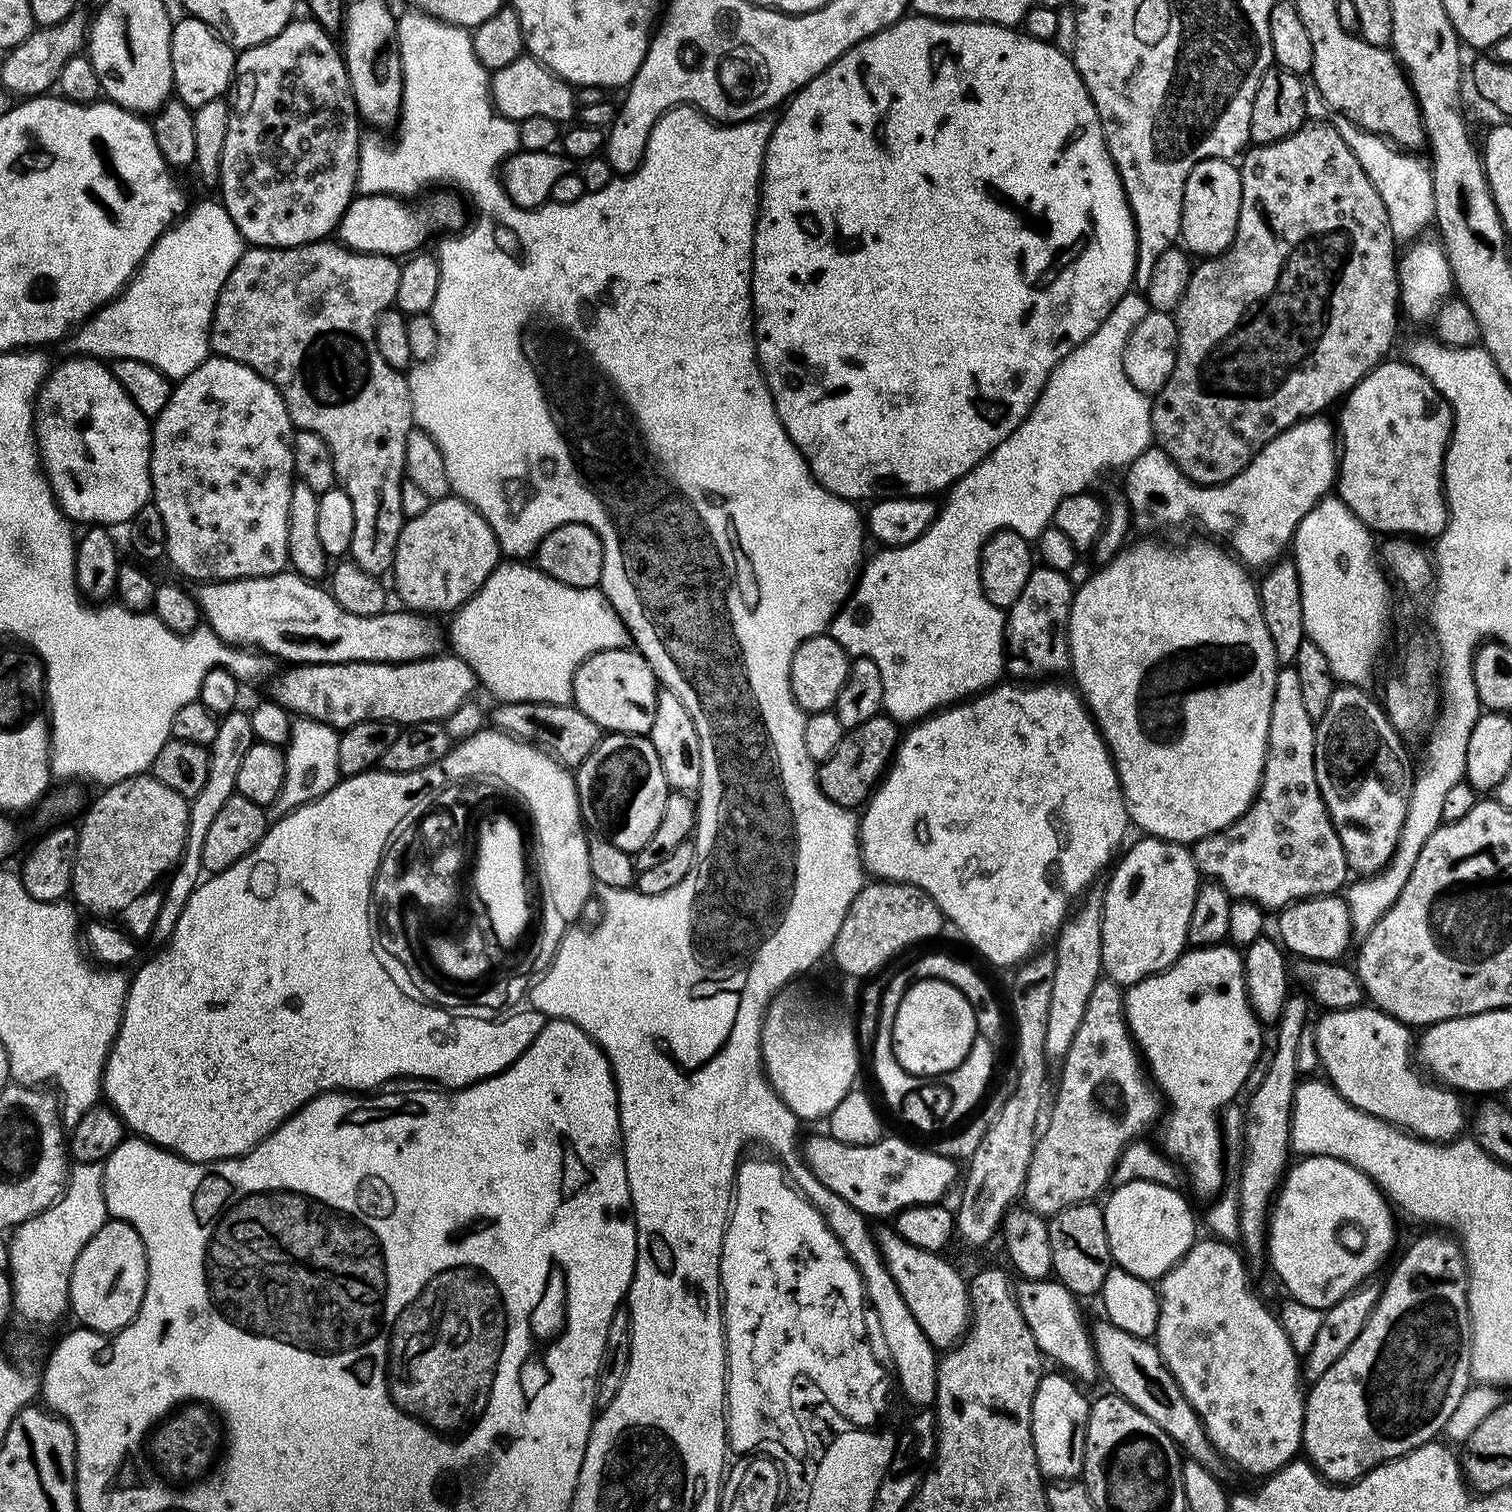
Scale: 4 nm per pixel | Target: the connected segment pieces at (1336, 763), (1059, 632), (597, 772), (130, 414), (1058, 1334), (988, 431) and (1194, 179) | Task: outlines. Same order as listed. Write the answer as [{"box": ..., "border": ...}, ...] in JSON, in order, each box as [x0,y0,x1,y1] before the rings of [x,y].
[{"box":[1314,684,1414,877],"border":[[[1340,684],[1330,694],[1326,714],[1315,721],[1314,774],[1318,778],[1318,790],[1332,820],[1334,830],[1342,842],[1342,850],[1348,859],[1349,869],[1361,877],[1381,872],[1389,858],[1396,852],[1396,840],[1406,818],[1406,810],[1414,791],[1413,773],[1408,773],[1408,754],[1402,737],[1388,720],[1381,701],[1364,693],[1363,687]]]},{"box":[1004,566,1074,682],"border":[[[1043,566],[1033,567],[1030,578],[1026,578],[1026,586],[1022,594],[1018,594],[1018,602],[1007,609],[1004,622],[1004,643],[1007,651],[1012,652],[1020,660],[1009,659],[1006,672],[1009,677],[1019,678],[1024,682],[1040,682],[1045,678],[1056,678],[1059,672],[1067,673],[1070,668],[1068,658],[1068,619],[1072,605],[1074,585],[1067,575],[1058,570],[1050,570]]]},{"box":[574,732,670,854],"border":[[[629,732],[605,735],[575,769],[574,779],[580,814],[593,833],[614,842],[618,850],[633,854],[654,838],[670,789],[666,774],[662,774],[662,762],[658,762],[658,750],[654,750],[647,735],[632,736]]]},{"box":[35,356,152,526],"border":[[[77,356],[75,358],[65,359],[65,364],[60,364],[51,369],[48,379],[45,380],[40,395],[35,403],[36,406],[36,443],[40,449],[42,457],[42,467],[47,475],[48,483],[52,486],[52,495],[55,496],[57,504],[68,517],[69,521],[77,522],[81,520],[84,526],[113,526],[112,524],[127,525],[142,510],[142,506],[149,503],[152,495],[152,475],[150,474],[150,458],[152,457],[152,429],[150,427],[149,417],[134,406],[130,394],[122,390],[118,378],[114,378],[111,367],[103,359],[93,358],[91,356]]]},{"box":[1013,1278,1099,1383],"border":[[[1049,1278],[1047,1280],[1021,1280],[1014,1286],[1013,1292],[1023,1318],[1030,1327],[1035,1344],[1041,1353],[1048,1359],[1052,1358],[1061,1369],[1070,1373],[1081,1383],[1092,1381],[1099,1377],[1099,1364],[1096,1358],[1096,1349],[1093,1346],[1091,1331],[1088,1324],[1082,1320],[1077,1306],[1077,1297],[1060,1281]]]},{"box":[752,14,1136,502],"border":[[[919,14],[905,15],[898,22],[846,50],[846,54],[839,56],[830,67],[822,70],[822,74],[815,76],[805,88],[791,97],[783,112],[784,117],[775,121],[772,137],[766,146],[752,247],[752,311],[755,316],[756,358],[768,381],[778,418],[784,424],[788,437],[796,444],[797,450],[808,461],[816,480],[843,500],[861,502],[860,500],[871,501],[873,498],[894,496],[935,497],[935,492],[943,493],[970,470],[974,470],[974,466],[978,466],[982,458],[990,455],[1032,413],[1036,400],[1048,385],[1050,374],[1059,366],[1062,358],[1066,358],[1082,342],[1086,342],[1086,338],[1090,338],[1090,334],[1098,330],[1110,310],[1114,310],[1116,303],[1133,287],[1136,278],[1136,223],[1132,220],[1132,211],[1116,163],[1110,158],[1108,143],[1104,141],[1100,115],[1071,55],[1058,50],[1055,43],[1035,40],[1027,32],[1007,24],[979,24],[976,20],[936,20],[933,16]]]},{"box":[1182,160,1240,258],"border":[[[1203,160],[1190,170],[1182,198],[1182,244],[1196,258],[1219,256],[1232,245],[1240,209],[1240,169],[1232,160]]]}]

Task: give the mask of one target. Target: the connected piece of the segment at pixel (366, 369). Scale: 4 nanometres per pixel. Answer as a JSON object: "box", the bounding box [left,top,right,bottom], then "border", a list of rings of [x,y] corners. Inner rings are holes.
{"box":[208,238,414,577],"border":[[[325,238],[315,240],[312,244],[303,244],[293,248],[245,247],[234,266],[234,270],[230,270],[230,274],[218,294],[208,342],[215,355],[225,356],[234,362],[242,362],[246,366],[250,366],[250,370],[254,370],[262,378],[266,378],[266,382],[270,382],[279,390],[293,425],[301,432],[318,434],[318,438],[322,438],[322,442],[326,442],[326,446],[330,446],[330,454],[334,454],[334,470],[339,487],[343,488],[344,493],[350,498],[350,502],[354,502],[354,538],[348,547],[350,559],[353,564],[360,566],[366,574],[383,577],[385,574],[391,573],[398,534],[406,519],[402,514],[400,487],[406,478],[404,475],[406,434],[410,434],[414,427],[407,375],[386,366],[386,361],[383,360],[382,354],[378,354],[378,346],[376,345],[376,319],[380,317],[381,312],[385,312],[387,308],[393,307],[396,303],[400,264],[390,256],[351,252],[343,244],[339,242],[331,244],[332,242],[331,239]]]}

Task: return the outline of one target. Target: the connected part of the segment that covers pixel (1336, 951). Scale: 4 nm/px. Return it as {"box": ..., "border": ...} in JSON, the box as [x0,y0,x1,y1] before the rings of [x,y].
{"box":[1279,894,1354,962],"border":[[[1340,894],[1314,896],[1311,900],[1298,900],[1283,909],[1279,916],[1279,943],[1296,958],[1336,962],[1343,957],[1340,955],[1347,950],[1348,943],[1354,940],[1350,914],[1348,913],[1348,902]]]}

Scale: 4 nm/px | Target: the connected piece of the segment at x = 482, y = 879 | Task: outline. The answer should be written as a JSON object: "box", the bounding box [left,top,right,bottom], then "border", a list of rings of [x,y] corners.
{"box":[477,820,527,945],"border":[[[497,820],[496,824],[488,824],[479,838],[477,854],[479,892],[483,900],[487,901],[484,908],[491,913],[498,942],[506,945],[517,940],[516,934],[520,928],[525,927],[524,918],[527,915],[523,881],[520,880],[520,844],[516,829],[512,828],[512,824],[508,824],[507,820]]]}

